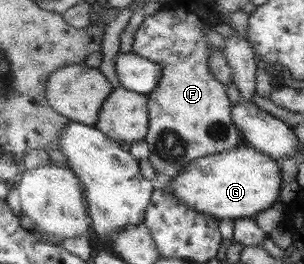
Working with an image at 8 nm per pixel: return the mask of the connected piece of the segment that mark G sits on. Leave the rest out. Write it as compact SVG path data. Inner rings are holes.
M240 144L231 151L192 160L164 189L174 193L188 207L219 219L254 219L260 212L268 210L276 200L280 200L285 192L282 182L284 176L280 162L256 147Z

